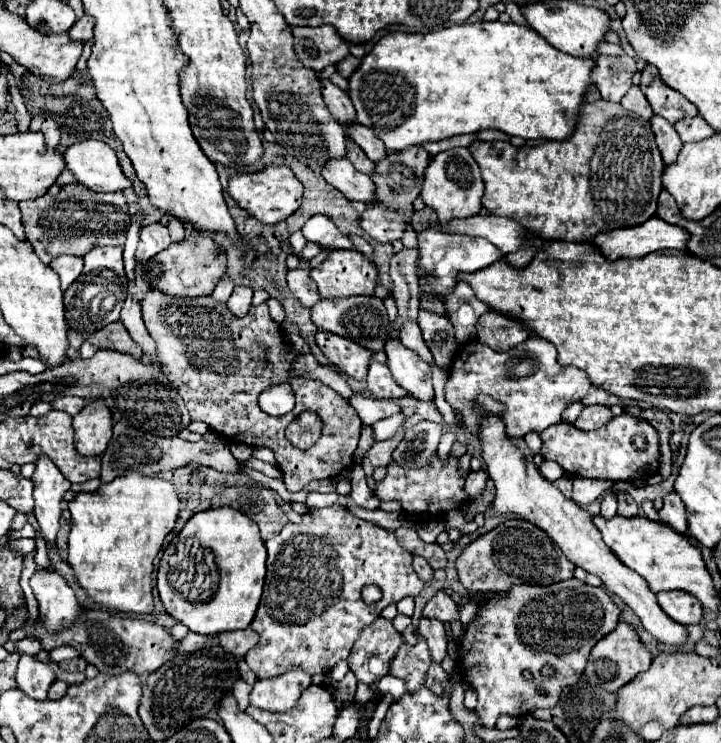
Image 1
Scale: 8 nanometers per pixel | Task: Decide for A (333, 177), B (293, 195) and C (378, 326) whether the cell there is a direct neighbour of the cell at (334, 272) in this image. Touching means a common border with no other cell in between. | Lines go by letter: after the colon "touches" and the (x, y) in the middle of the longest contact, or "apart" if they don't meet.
A: apart
B: apart
C: touches (347, 297)

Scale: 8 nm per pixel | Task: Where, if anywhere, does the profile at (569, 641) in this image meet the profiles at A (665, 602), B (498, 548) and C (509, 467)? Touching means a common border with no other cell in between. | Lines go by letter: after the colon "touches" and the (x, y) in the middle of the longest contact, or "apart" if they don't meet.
A: apart
B: touches (530, 584)
C: touches (607, 590)

